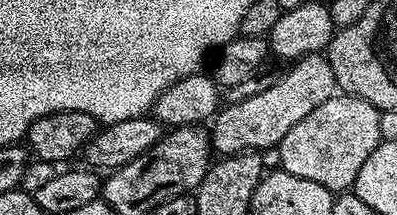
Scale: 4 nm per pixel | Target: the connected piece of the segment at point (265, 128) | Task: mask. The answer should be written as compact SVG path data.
M316 53L300 57L286 68L283 79L279 79L279 83L274 83L268 91L251 95L251 99L243 99L243 103L226 104L212 118L212 148L216 152L218 149L221 155L272 150L280 145L283 135L287 135L287 131L291 131L299 119L311 115L315 107L327 103L327 99L338 96L338 93L335 71L331 71L328 56Z

